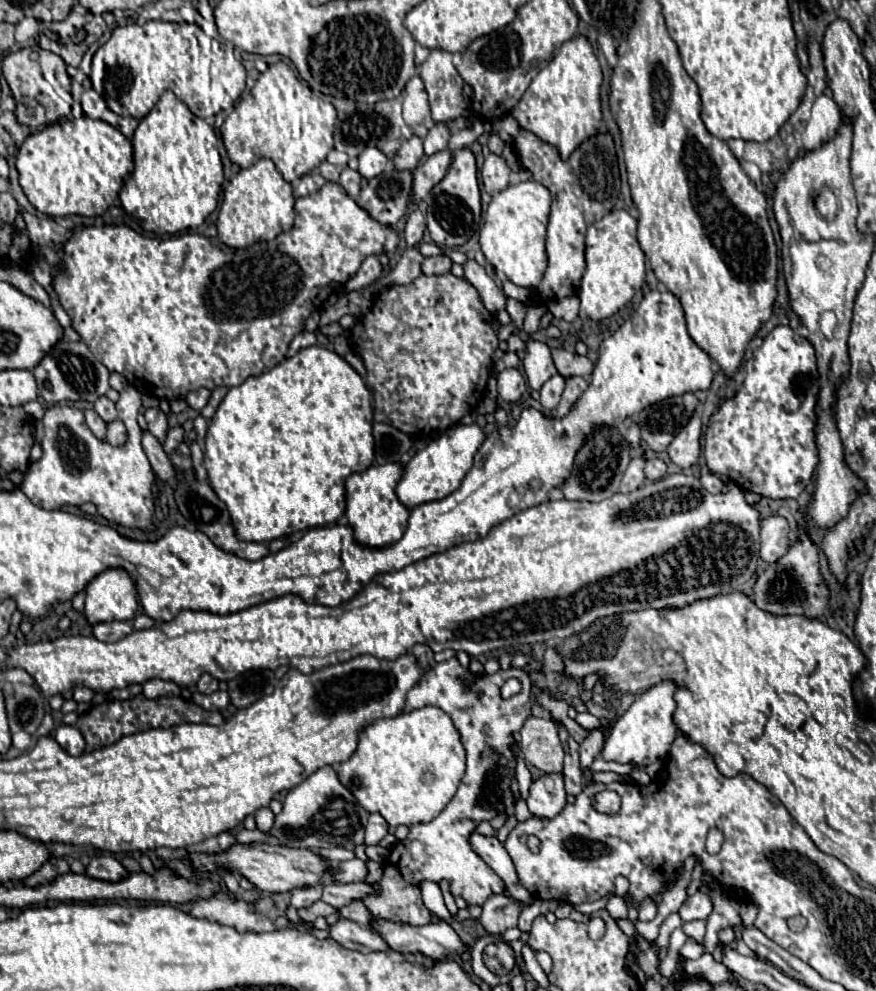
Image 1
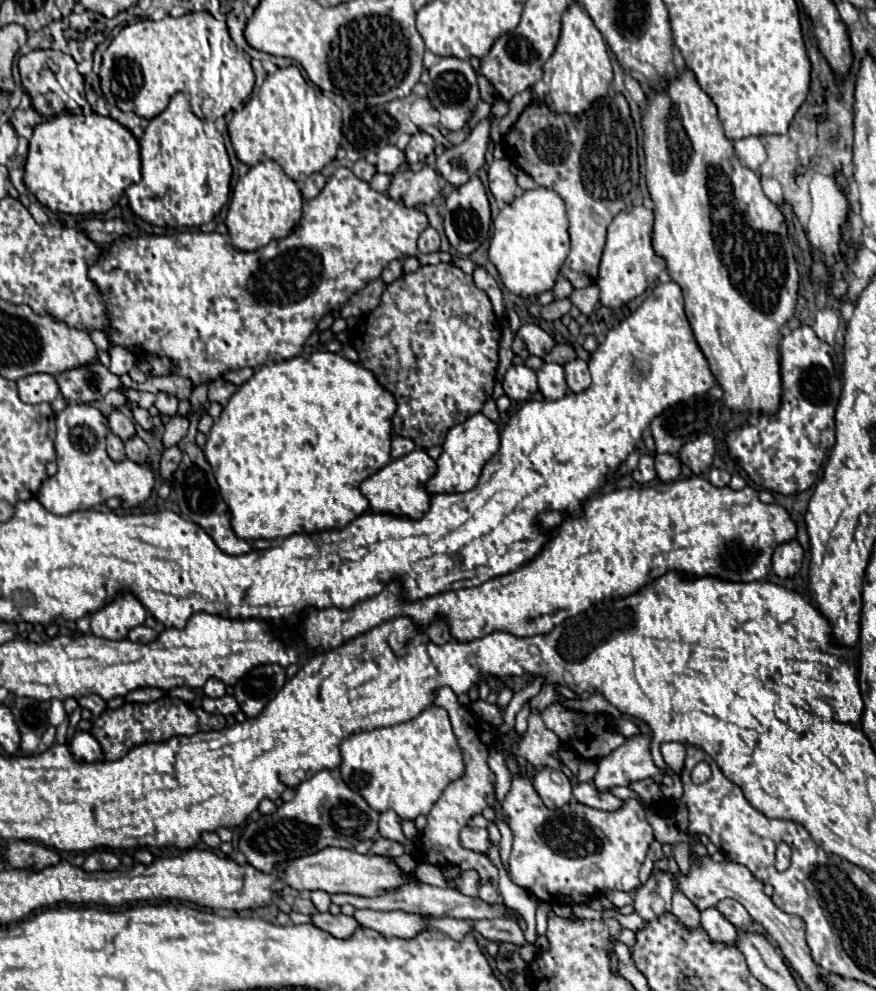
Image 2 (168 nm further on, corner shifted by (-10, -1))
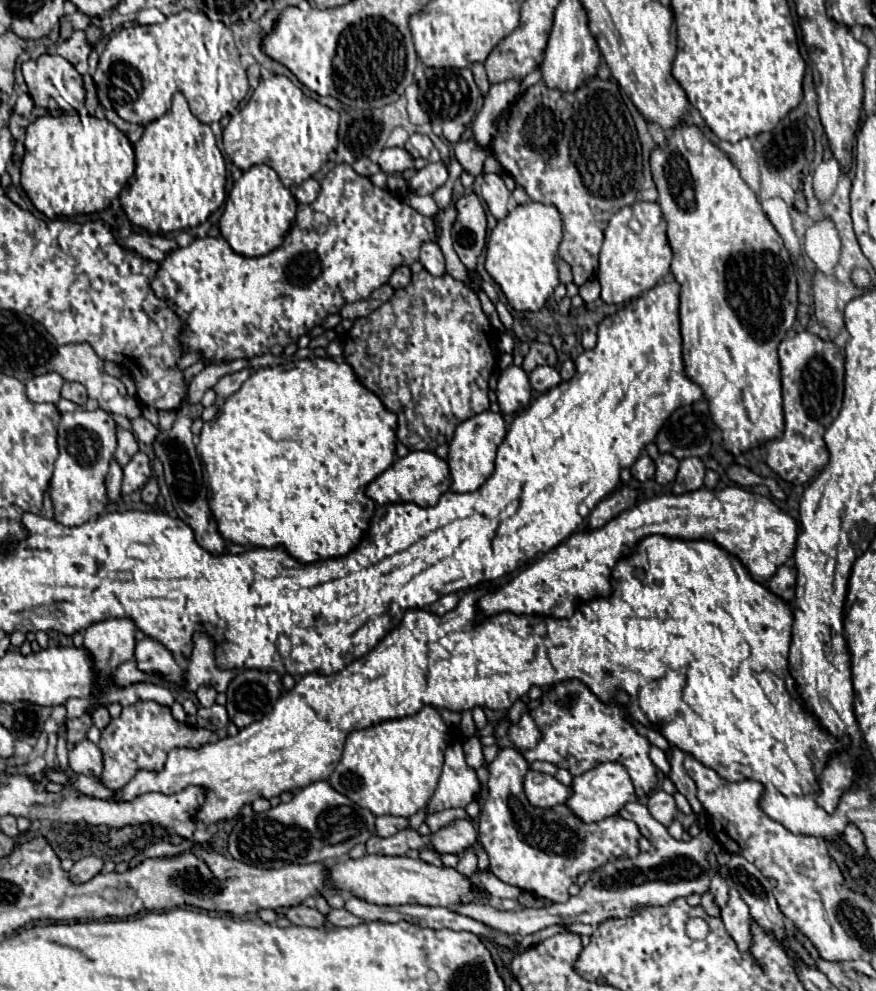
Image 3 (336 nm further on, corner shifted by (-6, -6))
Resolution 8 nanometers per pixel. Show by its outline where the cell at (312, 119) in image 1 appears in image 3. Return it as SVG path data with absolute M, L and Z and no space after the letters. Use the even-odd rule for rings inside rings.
M286 76L260 80L250 102L232 116L224 128L224 150L240 170L268 164L276 170L286 188L300 186L304 180L312 178L328 160L328 154L336 144L338 112L304 96Z

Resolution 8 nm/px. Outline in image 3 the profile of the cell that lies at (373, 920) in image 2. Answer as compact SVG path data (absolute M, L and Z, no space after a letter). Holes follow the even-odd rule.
M340 908L340 910L332 910L332 912L326 916L326 920L328 920L330 924L334 924L334 926L346 926L346 928L364 922L364 920L360 920L358 916L352 916L350 912L346 912L344 908Z

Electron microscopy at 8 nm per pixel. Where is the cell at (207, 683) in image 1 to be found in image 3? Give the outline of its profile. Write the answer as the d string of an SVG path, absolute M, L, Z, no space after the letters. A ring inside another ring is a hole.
M200 686L196 690L196 698L202 706L212 706L216 702L216 690L212 686Z

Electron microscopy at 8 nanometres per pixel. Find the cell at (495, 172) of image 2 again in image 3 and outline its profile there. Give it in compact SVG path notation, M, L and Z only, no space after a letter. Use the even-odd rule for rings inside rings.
M484 174L482 184L482 198L488 204L488 210L494 218L504 218L510 208L510 190L506 188L504 180L498 174Z

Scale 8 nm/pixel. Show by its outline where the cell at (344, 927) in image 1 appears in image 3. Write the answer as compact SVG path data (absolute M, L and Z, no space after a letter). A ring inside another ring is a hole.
M294 906L286 912L286 918L296 924L296 926L312 926L312 928L322 928L330 926L328 920L316 910L316 908L306 908L306 906Z

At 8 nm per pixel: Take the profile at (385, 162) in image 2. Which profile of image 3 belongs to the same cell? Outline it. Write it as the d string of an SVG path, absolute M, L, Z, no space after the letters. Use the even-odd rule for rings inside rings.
M384 148L378 164L380 164L382 172L396 174L396 172L404 172L408 168L421 169L428 164L428 161L423 158L412 160L404 148Z

